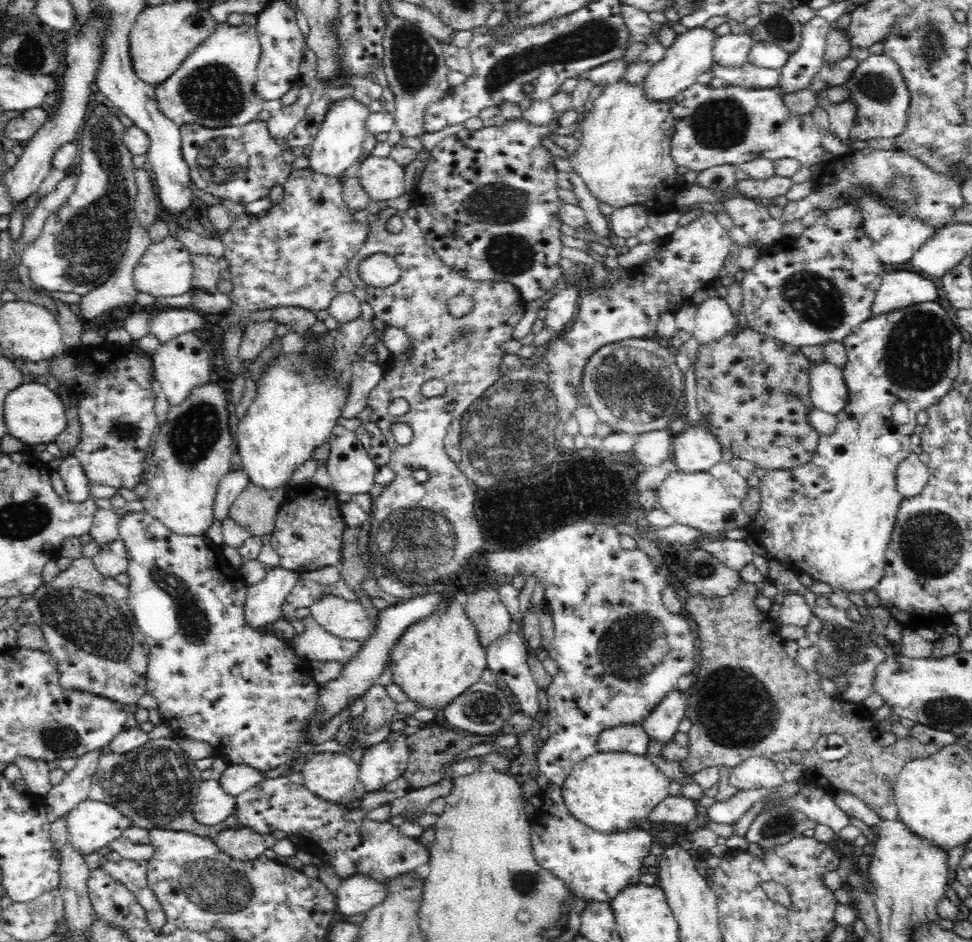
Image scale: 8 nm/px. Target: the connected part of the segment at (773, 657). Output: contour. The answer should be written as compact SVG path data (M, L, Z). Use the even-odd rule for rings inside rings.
M749 582L738 584L726 596L706 597L690 595L686 598L685 609L694 621L696 637L700 641L700 668L692 689L687 694L687 716L692 722L687 732L689 743L688 755L679 762L686 775L694 775L700 770L711 767L725 766L732 769L751 757L771 758L782 754L782 750L812 750L820 736L842 734L849 744L848 756L842 760L827 762L822 760L822 768L810 772L818 778L818 786L824 789L828 786L849 792L864 801L882 820L896 820L898 807L893 796L893 788L902 768L912 760L932 757L940 750L935 744L922 744L911 736L900 738L893 745L879 746L876 743L882 729L871 722L872 712L866 710L862 703L847 701L841 696L831 697L821 690L823 678L830 676L844 677L844 673L834 665L826 665L817 660L814 672L804 670L799 664L794 664L784 650L785 640L779 634L779 627L771 622L771 614L767 614L754 604L758 594L758 585Z

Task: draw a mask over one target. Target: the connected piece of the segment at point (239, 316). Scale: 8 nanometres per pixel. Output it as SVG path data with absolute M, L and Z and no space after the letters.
M294 168L284 187L284 198L265 216L238 215L230 230L221 234L225 246L223 258L228 262L233 290L229 295L231 306L223 314L226 329L232 322L249 324L249 315L255 310L278 306L300 307L314 311L328 308L338 296L335 283L345 273L350 259L362 248L370 232L368 222L354 222L353 214L344 204L341 179L323 176L312 168Z

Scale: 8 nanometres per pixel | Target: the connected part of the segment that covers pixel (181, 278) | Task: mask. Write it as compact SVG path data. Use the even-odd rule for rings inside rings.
M168 235L157 243L148 245L144 256L134 266L133 280L140 293L154 297L180 296L189 292L194 278L192 253L174 236Z

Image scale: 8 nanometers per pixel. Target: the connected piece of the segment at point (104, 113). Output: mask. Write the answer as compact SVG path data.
M109 100L107 105L92 101L86 112L84 126L78 130L76 143L79 145L82 161L78 165L81 172L75 192L66 199L57 212L51 213L44 224L40 236L30 242L22 252L22 266L28 267L30 283L50 292L74 293L81 297L94 291L113 276L116 266L125 255L130 228L137 222L135 199L137 185L135 182L133 155L122 143L124 125L116 116L121 110Z

